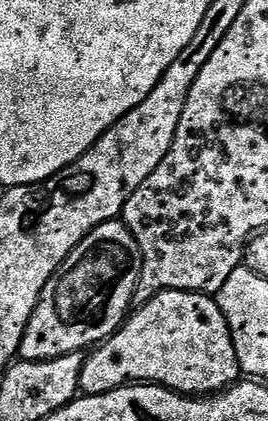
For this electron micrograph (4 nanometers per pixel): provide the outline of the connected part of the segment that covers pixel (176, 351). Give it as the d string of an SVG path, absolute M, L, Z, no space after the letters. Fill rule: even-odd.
M169 290L136 307L123 327L84 359L79 390L84 396L96 396L128 384L160 384L163 388L184 394L214 394L230 388L240 376L237 350L218 299L203 292Z

